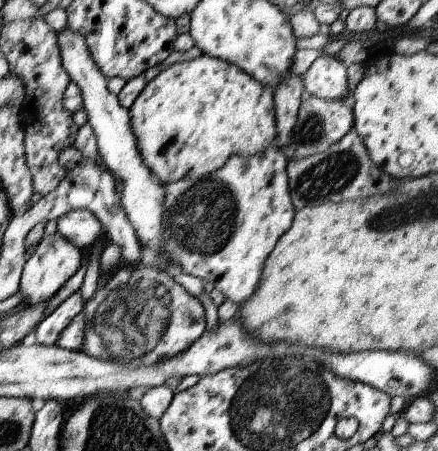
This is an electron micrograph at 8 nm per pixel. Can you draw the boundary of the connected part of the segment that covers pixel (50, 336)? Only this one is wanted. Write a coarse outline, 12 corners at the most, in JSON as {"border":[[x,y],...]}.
{"border":[[73,293],[34,330],[37,343],[56,346],[84,309]]}

